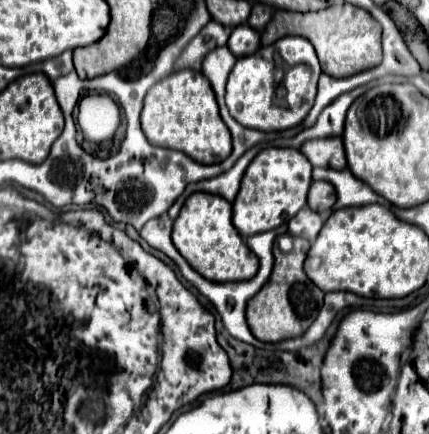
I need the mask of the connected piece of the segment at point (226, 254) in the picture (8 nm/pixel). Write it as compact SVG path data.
M207 192L191 194L173 224L173 240L175 248L179 248L179 254L207 280L249 280L257 272L257 260L253 252L247 248L231 222L231 202L223 200L221 196Z

